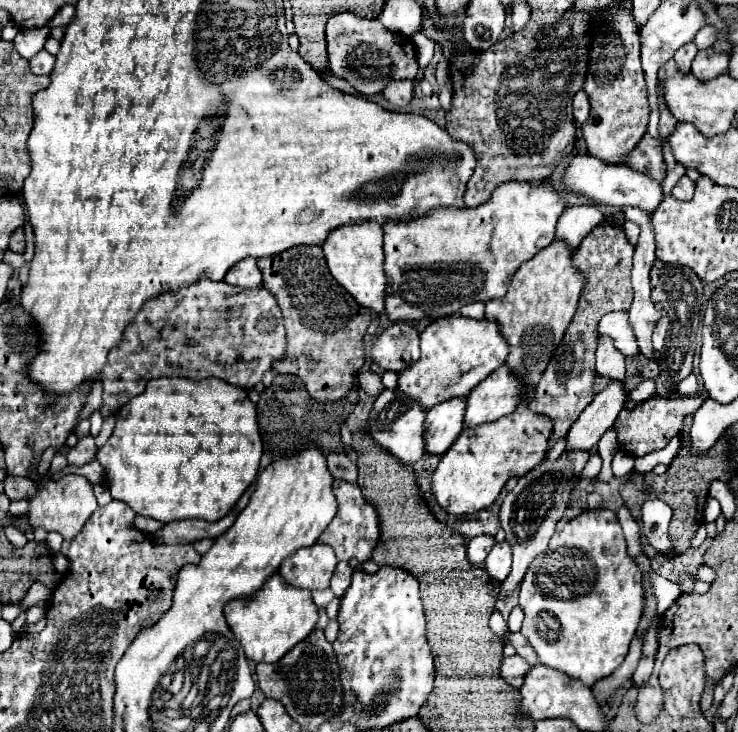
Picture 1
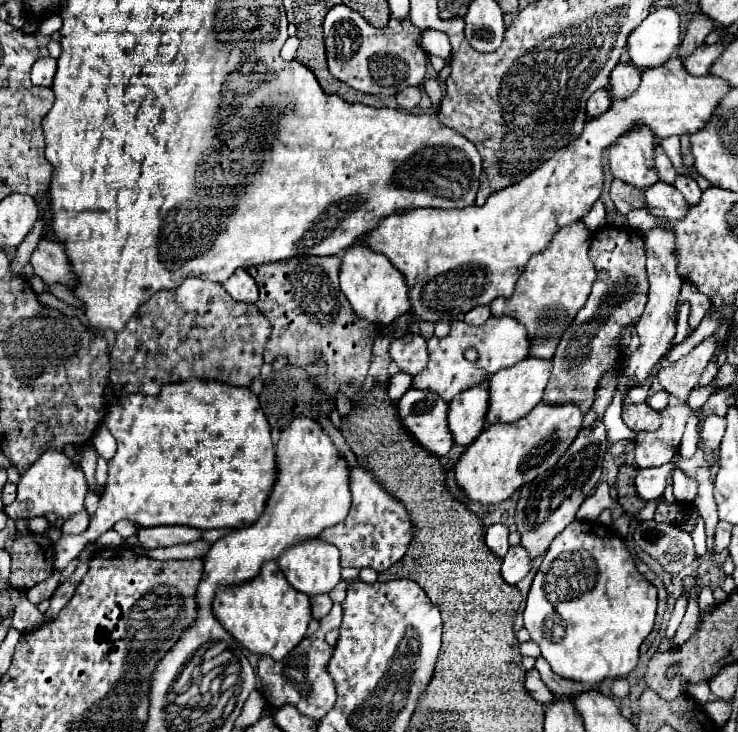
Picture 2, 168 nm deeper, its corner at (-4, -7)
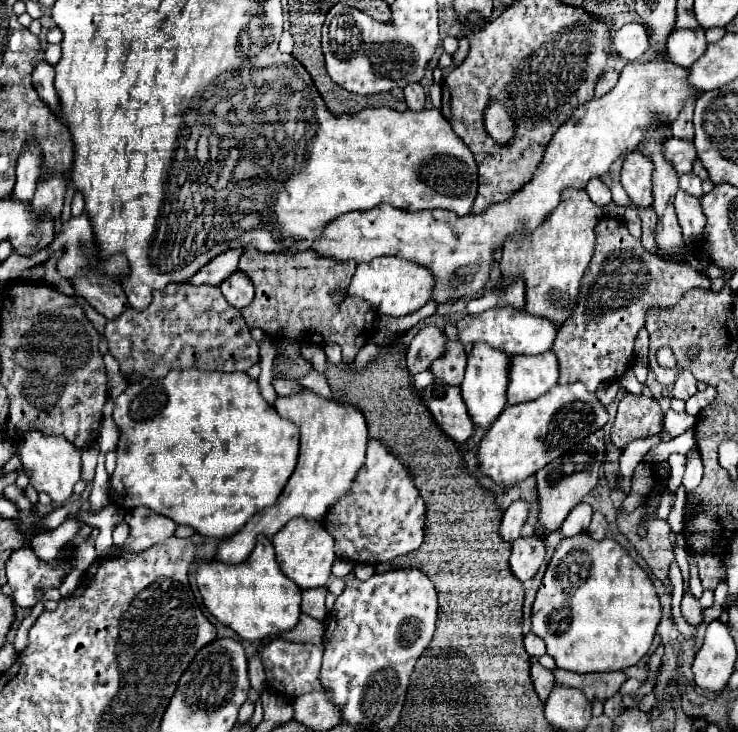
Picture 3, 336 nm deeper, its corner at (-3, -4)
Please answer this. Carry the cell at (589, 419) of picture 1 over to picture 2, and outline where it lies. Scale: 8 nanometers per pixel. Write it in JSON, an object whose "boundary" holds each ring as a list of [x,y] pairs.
{"boundary":[[[654,226],[646,236],[644,236],[644,248],[646,248],[646,258],[648,258],[648,280],[650,280],[650,294],[648,294],[648,304],[646,310],[640,318],[640,322],[636,324],[636,332],[640,336],[640,348],[636,352],[632,352],[624,364],[622,370],[624,374],[632,376],[640,382],[646,380],[646,376],[650,374],[652,366],[668,352],[674,334],[676,334],[676,304],[678,304],[678,296],[680,296],[680,288],[682,288],[682,276],[678,274],[676,268],[676,240],[672,230],[664,230],[664,226]]]}

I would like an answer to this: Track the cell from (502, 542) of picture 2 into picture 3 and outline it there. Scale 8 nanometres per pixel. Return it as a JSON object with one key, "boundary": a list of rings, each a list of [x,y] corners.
{"boundary":[[[517,501],[513,503],[505,513],[503,513],[503,519],[501,519],[501,537],[511,543],[519,537],[521,533],[521,527],[527,519],[527,511],[529,511],[529,505],[523,503],[523,501]]]}

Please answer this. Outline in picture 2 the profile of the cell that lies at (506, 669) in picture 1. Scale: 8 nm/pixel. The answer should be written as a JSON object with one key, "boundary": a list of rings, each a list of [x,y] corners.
{"boundary":[[[532,668],[530,672],[526,672],[526,688],[532,694],[532,698],[538,700],[538,702],[552,702],[554,700],[554,694],[542,682],[542,678],[540,678],[540,674],[538,674],[536,668]]]}

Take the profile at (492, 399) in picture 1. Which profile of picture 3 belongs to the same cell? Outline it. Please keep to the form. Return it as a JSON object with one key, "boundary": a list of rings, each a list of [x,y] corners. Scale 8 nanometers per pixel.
{"boundary":[[[553,351],[511,357],[507,405],[511,407],[541,397],[557,383],[557,377],[557,357]]]}

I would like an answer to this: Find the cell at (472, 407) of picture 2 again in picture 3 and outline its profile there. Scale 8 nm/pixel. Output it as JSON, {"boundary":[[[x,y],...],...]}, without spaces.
{"boundary":[[[475,343],[473,353],[467,359],[465,379],[461,383],[461,395],[463,395],[467,413],[471,415],[471,421],[475,423],[475,427],[489,427],[499,417],[499,413],[505,409],[507,365],[509,365],[509,357],[503,351],[495,351],[493,347],[485,343]]]}

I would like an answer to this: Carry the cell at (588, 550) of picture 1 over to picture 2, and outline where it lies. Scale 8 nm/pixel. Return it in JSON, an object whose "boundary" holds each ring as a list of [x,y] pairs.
{"boundary":[[[570,522],[556,538],[554,542],[550,544],[542,564],[540,564],[540,570],[532,582],[532,588],[530,588],[530,594],[528,594],[528,600],[526,600],[526,610],[524,610],[524,628],[530,632],[530,638],[540,646],[542,650],[542,658],[552,666],[552,670],[556,674],[560,674],[562,678],[570,678],[570,680],[576,680],[576,682],[588,682],[588,684],[594,684],[594,682],[604,682],[608,678],[624,678],[638,662],[638,650],[640,650],[640,644],[648,638],[648,634],[652,632],[654,628],[654,618],[656,618],[656,586],[652,582],[648,582],[636,568],[634,560],[632,560],[632,554],[630,550],[626,548],[624,540],[614,536],[612,532],[608,530],[602,530],[598,528],[600,524],[596,522]]]}

